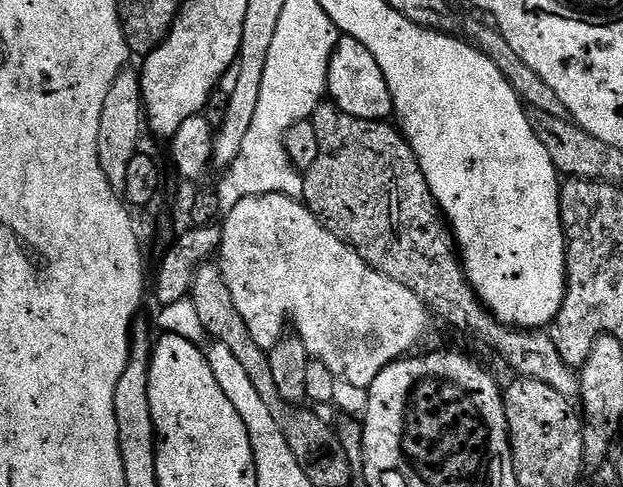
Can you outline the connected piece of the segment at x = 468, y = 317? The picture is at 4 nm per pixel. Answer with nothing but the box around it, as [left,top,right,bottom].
[302,104,579,399]

